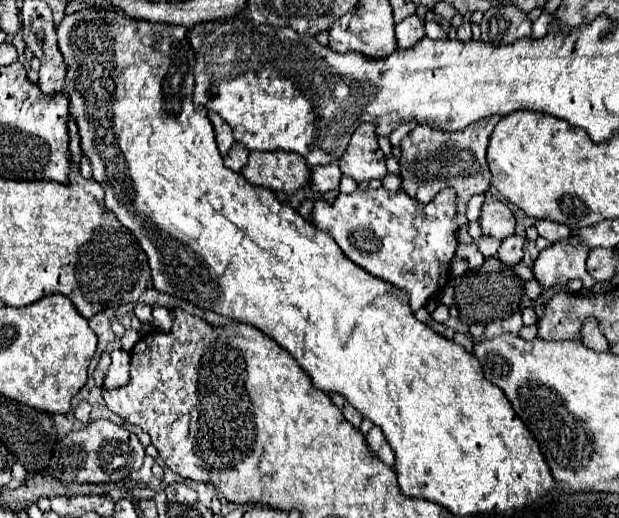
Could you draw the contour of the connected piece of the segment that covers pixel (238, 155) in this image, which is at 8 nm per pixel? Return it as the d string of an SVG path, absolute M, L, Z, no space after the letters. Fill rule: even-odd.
M234 143L230 153L224 157L224 165L228 169L232 169L234 173L240 173L242 167L246 165L246 161L248 161L248 155L250 155L248 147L242 147L242 143Z

